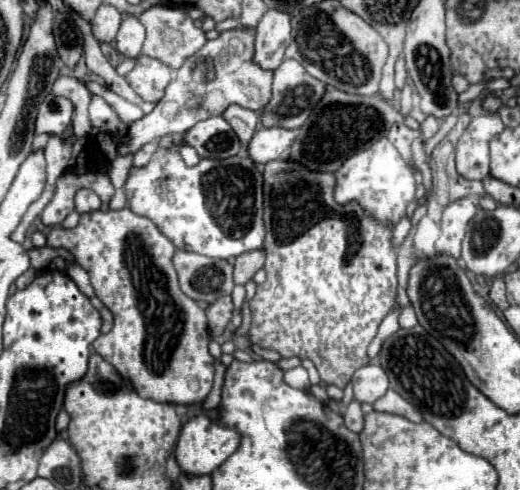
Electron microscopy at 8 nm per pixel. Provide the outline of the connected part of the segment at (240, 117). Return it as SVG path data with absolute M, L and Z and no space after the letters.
M229 105L223 113L225 121L229 121L229 125L233 125L233 131L237 133L239 141L241 141L241 147L247 149L247 143L251 141L255 129L257 129L257 123L259 123L259 117L255 111L251 109L245 109L241 105Z

